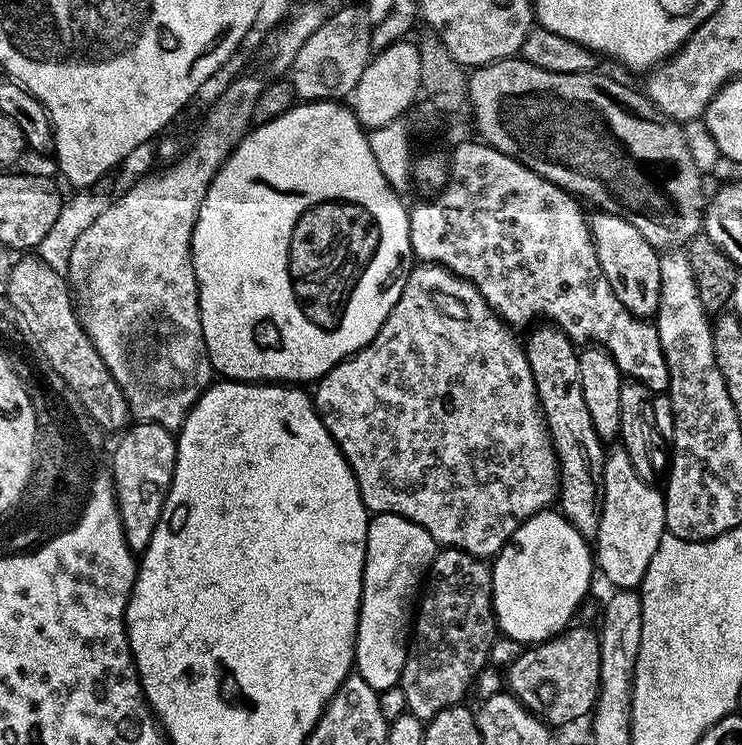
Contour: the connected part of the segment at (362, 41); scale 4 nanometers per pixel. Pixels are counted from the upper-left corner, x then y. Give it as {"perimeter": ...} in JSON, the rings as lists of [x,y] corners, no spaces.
{"perimeter":[[[340,8],[333,11],[310,38],[298,50],[292,63],[290,79],[292,88],[301,101],[314,100],[343,101],[358,85],[362,72],[366,70],[374,53],[371,48],[373,25],[360,8]]]}

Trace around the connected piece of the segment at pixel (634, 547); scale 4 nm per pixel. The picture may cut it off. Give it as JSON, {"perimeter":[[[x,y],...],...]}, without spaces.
{"perimeter":[[[621,446],[604,457],[602,518],[594,537],[594,564],[616,590],[636,590],[650,570],[650,558],[666,534],[666,510],[663,491],[655,483],[647,484],[634,472],[634,465]]]}

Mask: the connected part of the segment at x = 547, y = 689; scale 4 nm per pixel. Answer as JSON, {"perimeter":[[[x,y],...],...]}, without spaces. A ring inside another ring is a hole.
{"perimeter":[[[595,627],[592,628],[572,628],[560,633],[558,636],[552,637],[551,640],[545,640],[543,644],[538,644],[529,647],[527,650],[521,651],[520,655],[512,661],[506,668],[506,688],[511,695],[515,696],[529,712],[534,713],[539,720],[544,721],[549,726],[555,726],[555,724],[572,724],[575,720],[580,720],[589,715],[595,709],[596,698],[600,695],[600,638]]]}

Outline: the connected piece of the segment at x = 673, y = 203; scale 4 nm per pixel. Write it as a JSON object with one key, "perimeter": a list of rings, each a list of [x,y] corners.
{"perimeter":[[[509,58],[507,60],[496,60],[492,64],[482,64],[473,67],[467,73],[468,100],[467,107],[472,110],[472,120],[476,123],[475,135],[483,143],[489,144],[494,150],[498,150],[503,156],[513,156],[518,162],[522,162],[530,170],[537,172],[544,180],[554,182],[559,188],[583,198],[585,201],[593,200],[595,207],[602,212],[616,215],[625,219],[630,225],[646,238],[650,247],[657,250],[676,250],[687,245],[689,240],[701,235],[704,226],[704,213],[706,211],[706,192],[704,196],[705,177],[694,166],[694,158],[690,158],[690,150],[686,146],[683,127],[677,121],[671,120],[663,112],[657,110],[651,103],[646,102],[643,95],[631,92],[623,88],[616,80],[608,76],[598,76],[595,71],[578,73],[554,73],[542,70],[539,66],[531,65],[523,58]]]}

